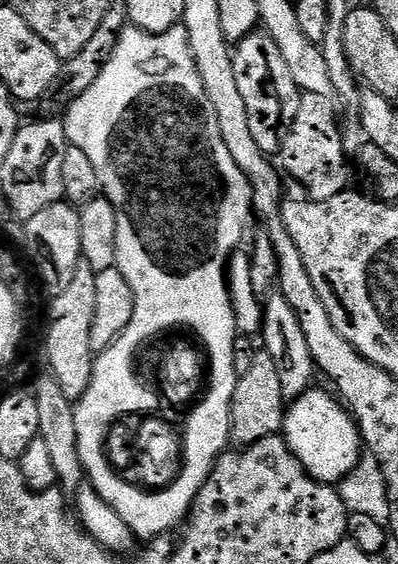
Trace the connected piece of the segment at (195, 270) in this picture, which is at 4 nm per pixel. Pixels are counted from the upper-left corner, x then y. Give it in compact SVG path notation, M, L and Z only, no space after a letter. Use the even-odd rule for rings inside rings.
M131 25L125 27L118 49L114 49L110 61L106 61L106 69L98 73L98 81L94 81L94 85L90 85L78 101L70 104L62 122L71 146L82 149L82 153L91 159L109 159L112 162L113 183L105 182L102 191L114 205L118 217L115 267L122 277L126 277L134 293L134 317L130 325L126 325L122 334L105 351L95 356L90 385L75 404L78 451L87 482L98 489L102 501L106 501L106 505L110 505L110 509L114 509L114 513L130 525L136 536L149 541L171 532L175 523L185 522L192 502L225 450L224 435L226 439L232 434L231 401L238 378L234 369L234 349L238 332L228 296L226 272L228 260L241 246L240 238L248 227L248 218L251 220L254 215L252 187L242 169L234 165L234 157L230 157L226 141L222 141L218 117L214 117L210 97L206 97L206 89L202 89L202 77L194 65L188 34L182 25L171 27L161 35L151 35ZM164 323L192 323L192 327L208 339L208 347L212 347L214 382L212 395L208 395L204 407L195 411L194 418L183 428L182 445L186 449L186 457L179 468L180 476L165 491L157 489L154 497L150 497L135 482L127 483L112 475L108 455L104 452L104 438L115 419L123 415L136 415L139 411L152 411L156 398L133 377L132 351L136 351L136 343L140 343L140 339L148 339L148 335L152 335L152 331L160 331Z

